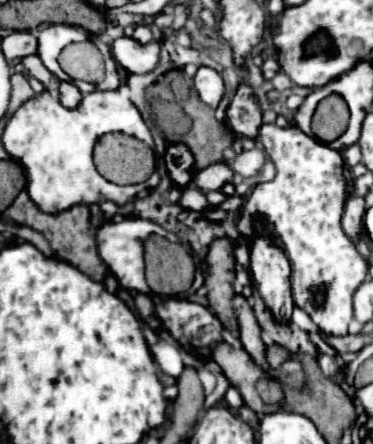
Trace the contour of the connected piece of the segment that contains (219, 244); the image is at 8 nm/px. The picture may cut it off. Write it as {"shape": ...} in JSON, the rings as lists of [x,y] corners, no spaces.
{"shape":[[[216,239],[210,245],[210,251],[206,255],[208,261],[208,275],[206,275],[206,287],[208,287],[208,301],[212,313],[222,321],[222,325],[238,337],[238,325],[236,315],[232,309],[234,299],[234,249],[230,239]]]}

